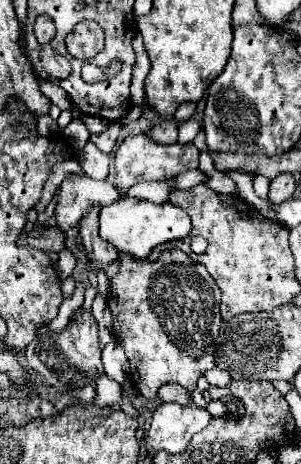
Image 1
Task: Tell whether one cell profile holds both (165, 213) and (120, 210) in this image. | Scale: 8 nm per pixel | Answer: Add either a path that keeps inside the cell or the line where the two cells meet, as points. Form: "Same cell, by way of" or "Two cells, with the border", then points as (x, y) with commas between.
Same cell, by way of (146, 224)

